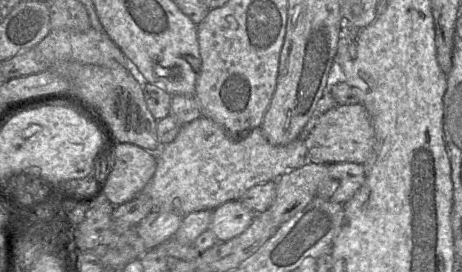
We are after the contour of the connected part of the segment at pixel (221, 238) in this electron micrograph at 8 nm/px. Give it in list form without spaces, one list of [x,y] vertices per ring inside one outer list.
[[[230,200],[212,211],[209,229],[215,234],[217,242],[226,242],[243,233],[254,215],[240,200]]]

